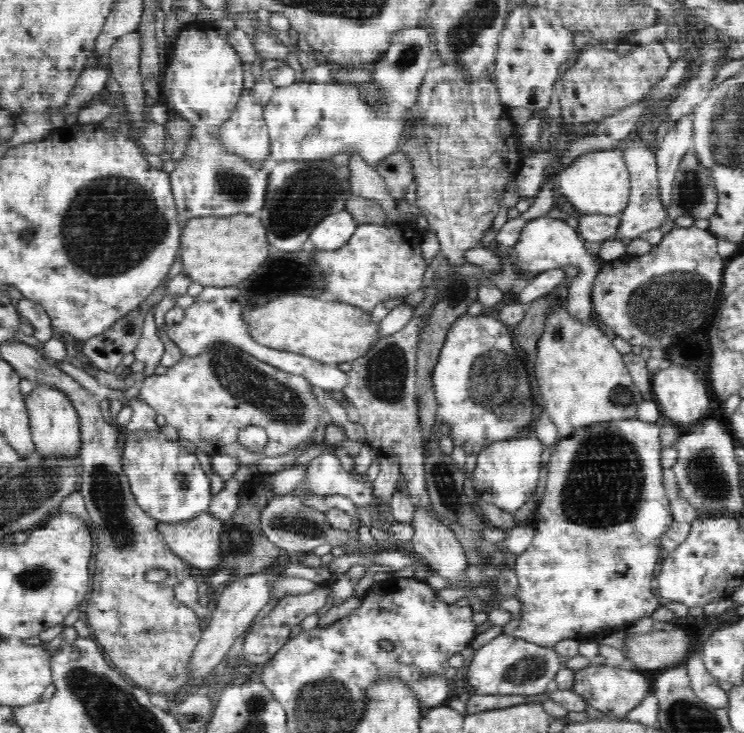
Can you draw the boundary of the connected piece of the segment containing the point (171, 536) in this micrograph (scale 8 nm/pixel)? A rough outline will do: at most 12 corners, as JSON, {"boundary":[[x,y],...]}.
{"boundary":[[208,511],[187,521],[158,522],[168,547],[190,566],[222,562],[226,520]]}

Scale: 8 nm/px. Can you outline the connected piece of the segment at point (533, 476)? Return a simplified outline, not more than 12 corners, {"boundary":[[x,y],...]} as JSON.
{"boundary":[[535,428],[492,442],[469,475],[479,498],[515,512],[535,493]]}

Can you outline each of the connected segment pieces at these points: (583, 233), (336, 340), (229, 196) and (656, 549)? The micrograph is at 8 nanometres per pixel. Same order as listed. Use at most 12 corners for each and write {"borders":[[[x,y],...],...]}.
{"borders":[[[581,214],[577,234],[584,242],[614,237],[620,214]],[[282,296],[244,312],[258,344],[330,365],[378,338],[368,311]],[[214,28],[176,40],[159,102],[194,126],[169,174],[177,219],[260,214],[269,170],[218,129],[245,88]],[[660,428],[554,445],[523,603],[553,648],[652,617],[673,523]]]}

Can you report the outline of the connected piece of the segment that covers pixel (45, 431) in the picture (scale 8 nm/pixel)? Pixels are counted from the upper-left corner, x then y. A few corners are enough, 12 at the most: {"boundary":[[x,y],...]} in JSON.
{"boundary":[[37,385],[25,396],[29,432],[45,458],[79,456],[76,407]]}

